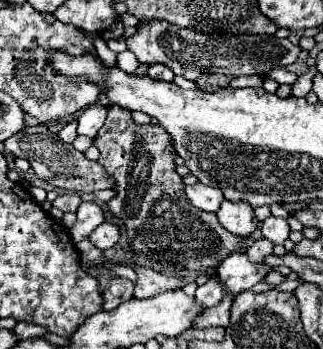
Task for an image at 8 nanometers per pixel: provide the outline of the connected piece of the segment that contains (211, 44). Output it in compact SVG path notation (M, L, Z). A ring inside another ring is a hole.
M166 21L140 25L138 33L124 41L140 63L164 63L176 75L190 81L196 81L202 73L224 73L232 77L266 75L272 67L286 67L294 63L302 51L288 39L276 39L274 35L204 35Z

